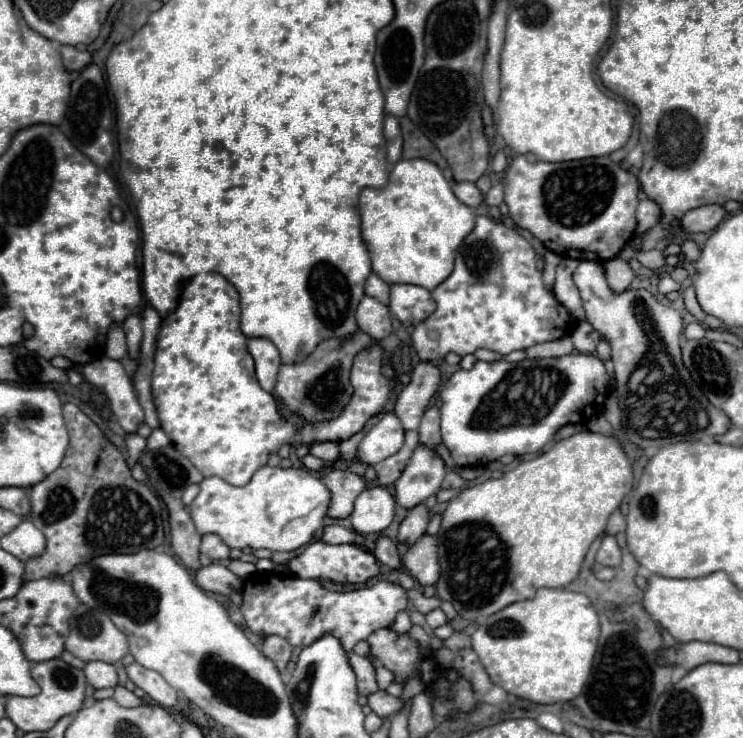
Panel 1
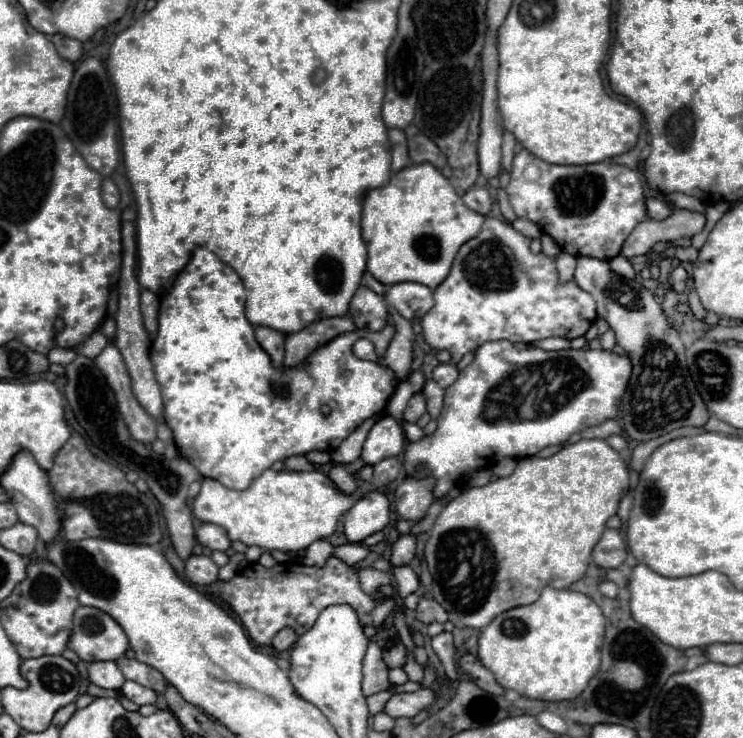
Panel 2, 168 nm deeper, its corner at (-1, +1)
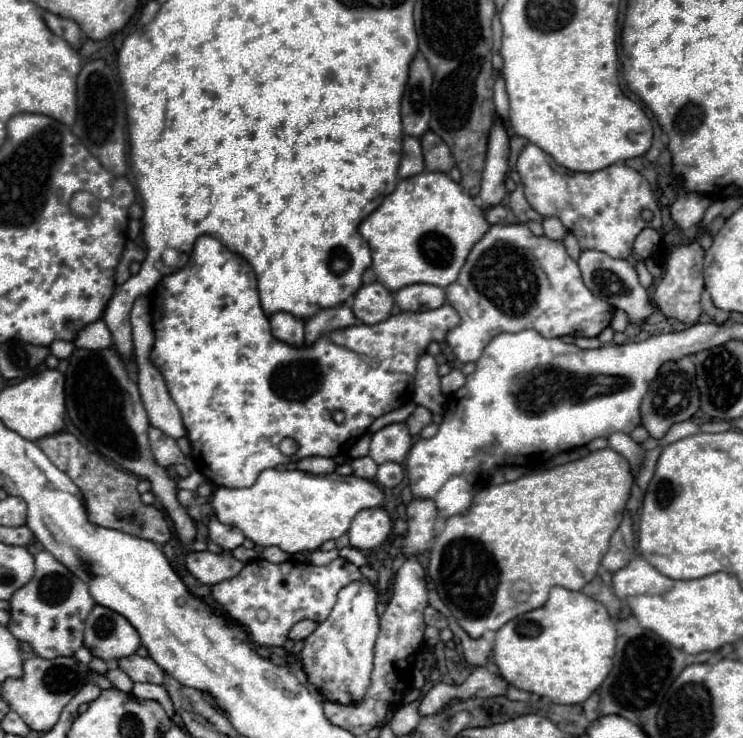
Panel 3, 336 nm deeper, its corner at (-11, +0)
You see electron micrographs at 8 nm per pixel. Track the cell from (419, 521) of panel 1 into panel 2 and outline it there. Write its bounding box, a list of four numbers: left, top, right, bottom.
[390,534,416,566]

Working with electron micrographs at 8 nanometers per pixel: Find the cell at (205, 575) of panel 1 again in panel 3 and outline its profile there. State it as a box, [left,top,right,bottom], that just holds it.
[186,551,244,585]

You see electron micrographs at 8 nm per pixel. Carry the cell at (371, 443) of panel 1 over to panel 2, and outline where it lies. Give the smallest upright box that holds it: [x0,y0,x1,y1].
[362,414,404,464]

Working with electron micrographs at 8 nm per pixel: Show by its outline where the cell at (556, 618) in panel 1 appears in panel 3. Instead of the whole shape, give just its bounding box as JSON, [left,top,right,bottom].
[492,587,616,705]

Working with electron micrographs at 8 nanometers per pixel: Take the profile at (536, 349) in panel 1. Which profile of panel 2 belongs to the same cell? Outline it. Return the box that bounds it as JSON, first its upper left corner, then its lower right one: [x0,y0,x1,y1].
[532,338,570,350]

